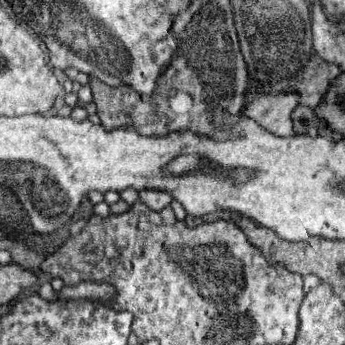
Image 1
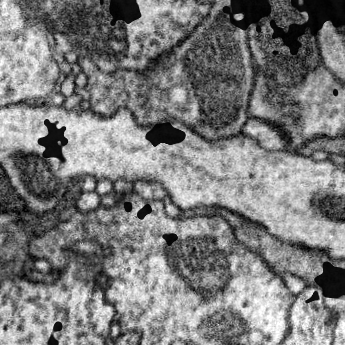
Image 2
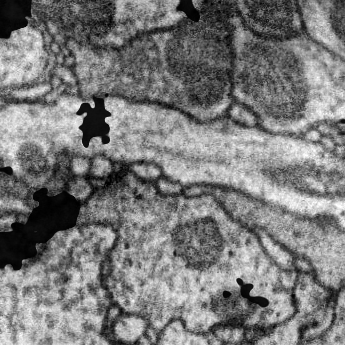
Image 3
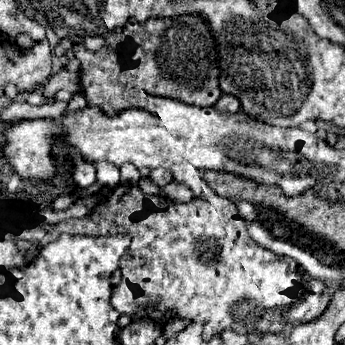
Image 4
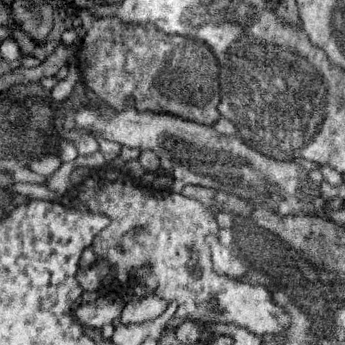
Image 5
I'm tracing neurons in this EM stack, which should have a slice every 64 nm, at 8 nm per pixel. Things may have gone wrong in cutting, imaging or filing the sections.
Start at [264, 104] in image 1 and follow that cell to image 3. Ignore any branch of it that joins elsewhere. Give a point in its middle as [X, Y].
[239, 113]

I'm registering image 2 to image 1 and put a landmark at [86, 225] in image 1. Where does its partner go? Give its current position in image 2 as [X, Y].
[75, 216]

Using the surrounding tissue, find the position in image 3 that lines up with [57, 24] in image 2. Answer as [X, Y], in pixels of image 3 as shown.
[44, 13]

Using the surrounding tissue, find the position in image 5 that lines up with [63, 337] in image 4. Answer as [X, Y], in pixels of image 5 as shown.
[20, 307]

